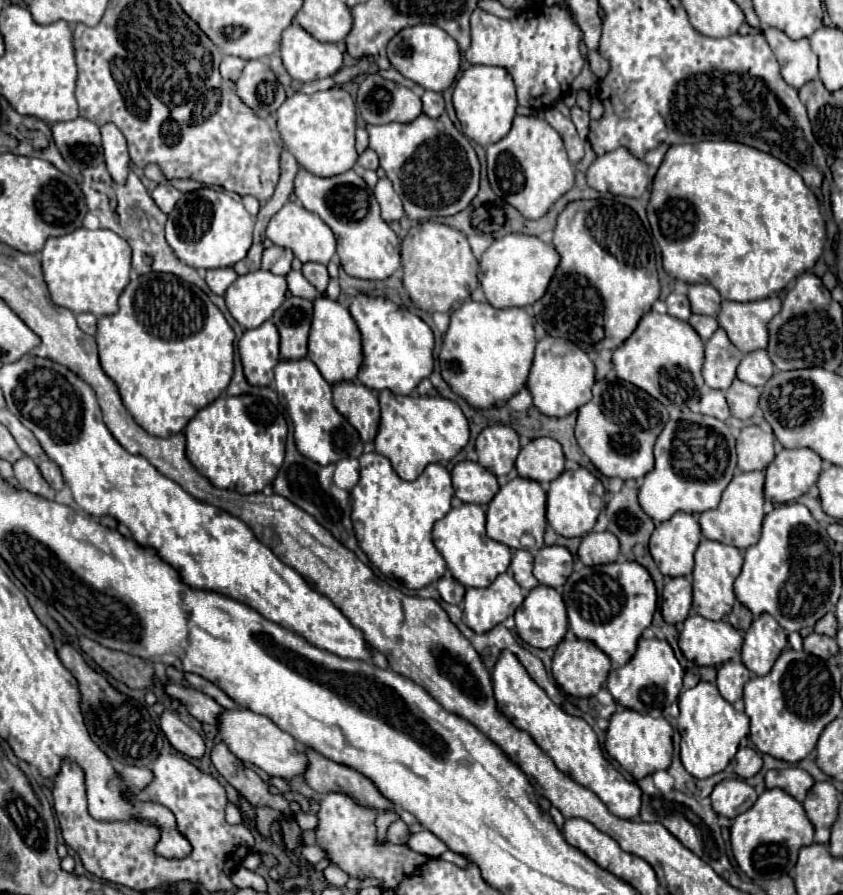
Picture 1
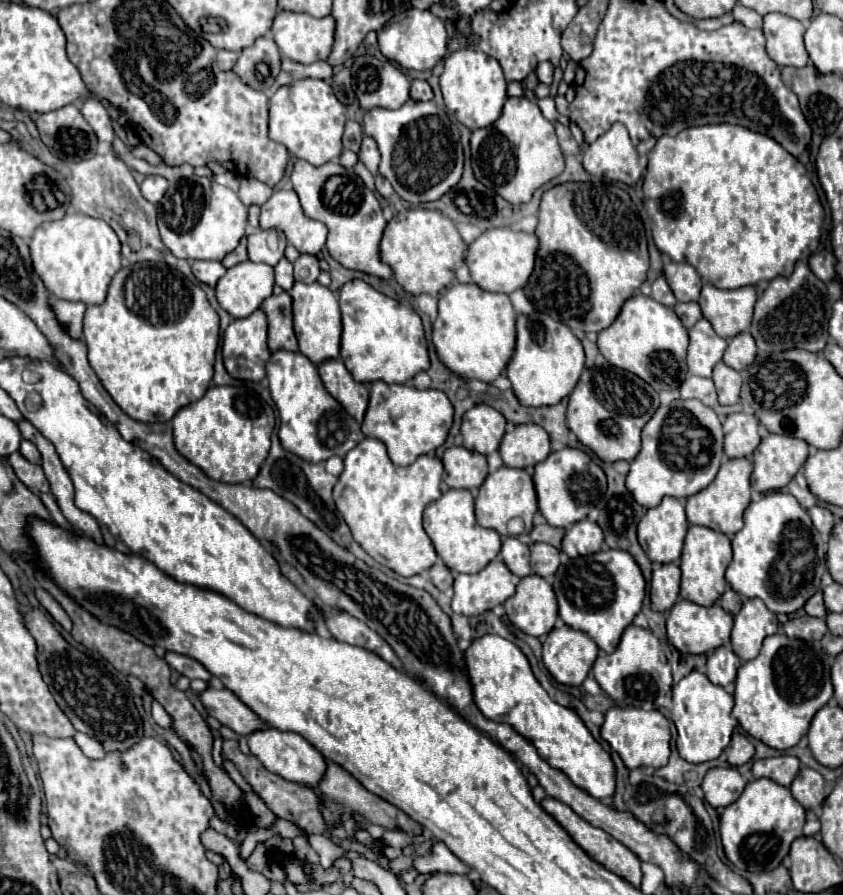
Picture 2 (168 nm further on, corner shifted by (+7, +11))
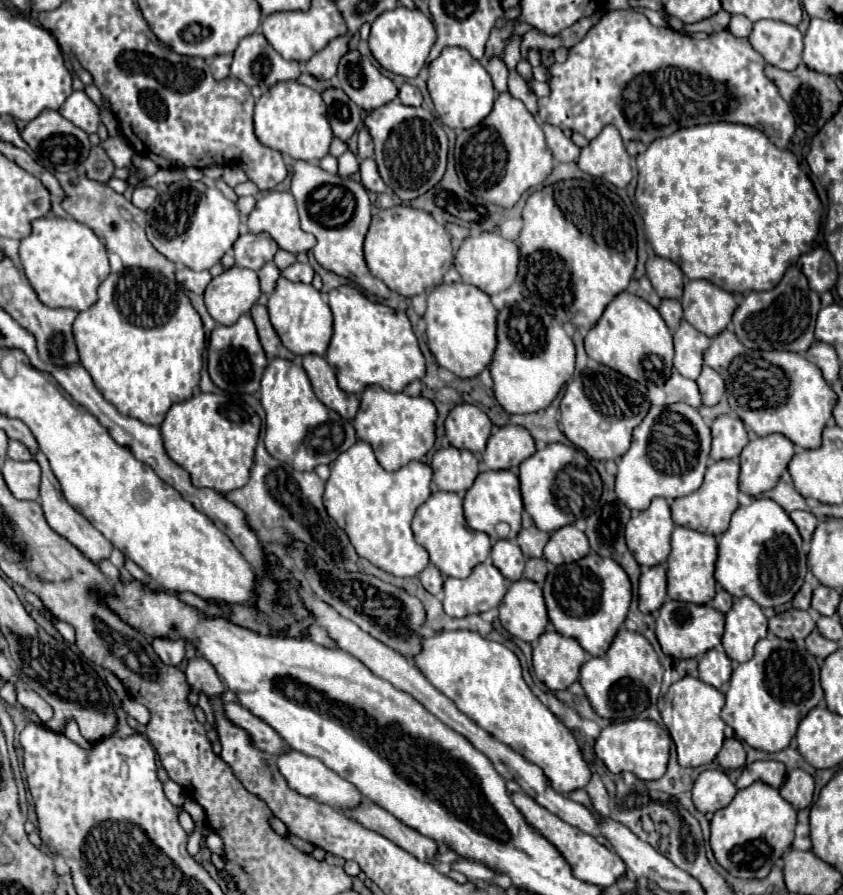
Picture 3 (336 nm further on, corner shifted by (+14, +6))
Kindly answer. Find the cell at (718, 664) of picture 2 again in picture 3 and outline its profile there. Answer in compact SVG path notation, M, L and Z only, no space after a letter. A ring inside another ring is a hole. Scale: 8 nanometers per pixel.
M710 649L698 663L700 679L716 689L722 689L730 675L732 675L732 661L726 657L726 653L720 653L716 649Z

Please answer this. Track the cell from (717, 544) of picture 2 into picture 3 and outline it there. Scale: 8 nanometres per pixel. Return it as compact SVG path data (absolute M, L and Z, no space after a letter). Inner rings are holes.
M686 527L672 531L672 553L668 557L668 597L684 603L710 603L716 595L714 563L718 557L718 541L708 533Z

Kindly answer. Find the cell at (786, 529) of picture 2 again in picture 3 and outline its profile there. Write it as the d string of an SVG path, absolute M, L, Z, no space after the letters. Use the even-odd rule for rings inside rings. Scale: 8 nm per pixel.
M762 497L734 511L730 527L718 543L714 577L722 589L736 599L748 595L754 603L760 603L762 609L776 609L794 599L808 571L808 553L802 547L798 527L776 501Z

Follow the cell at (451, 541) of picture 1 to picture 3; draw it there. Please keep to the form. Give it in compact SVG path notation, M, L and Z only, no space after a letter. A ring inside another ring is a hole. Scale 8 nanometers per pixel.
M438 491L424 505L420 505L412 521L412 531L414 531L414 539L428 551L430 561L446 577L466 579L476 565L486 561L492 549L490 537L486 533L468 529L462 513L462 499L456 493Z

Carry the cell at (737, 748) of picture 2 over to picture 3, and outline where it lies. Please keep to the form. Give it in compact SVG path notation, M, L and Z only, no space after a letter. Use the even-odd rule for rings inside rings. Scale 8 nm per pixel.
M726 739L724 747L717 755L717 760L722 769L738 769L746 764L746 751L743 743L738 739Z

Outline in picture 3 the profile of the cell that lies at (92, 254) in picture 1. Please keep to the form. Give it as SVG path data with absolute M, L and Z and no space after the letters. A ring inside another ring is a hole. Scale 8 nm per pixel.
M42 217L36 219L32 223L32 233L22 239L20 243L20 263L24 267L24 273L30 281L30 285L34 287L34 291L38 293L40 301L48 307L68 307L74 311L86 311L88 307L92 307L98 299L96 289L98 285L110 275L110 265L108 265L108 251L104 247L104 243L100 241L100 237L84 223L78 223L74 219L50 219L50 217Z

